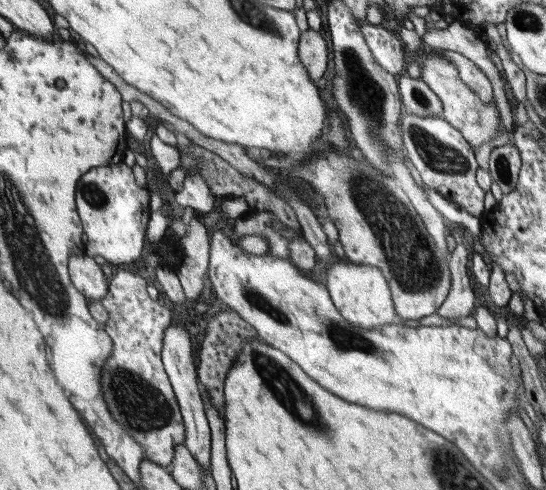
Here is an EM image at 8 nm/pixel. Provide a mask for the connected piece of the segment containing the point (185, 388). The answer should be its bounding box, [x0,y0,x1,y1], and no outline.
[162,322,212,468]

